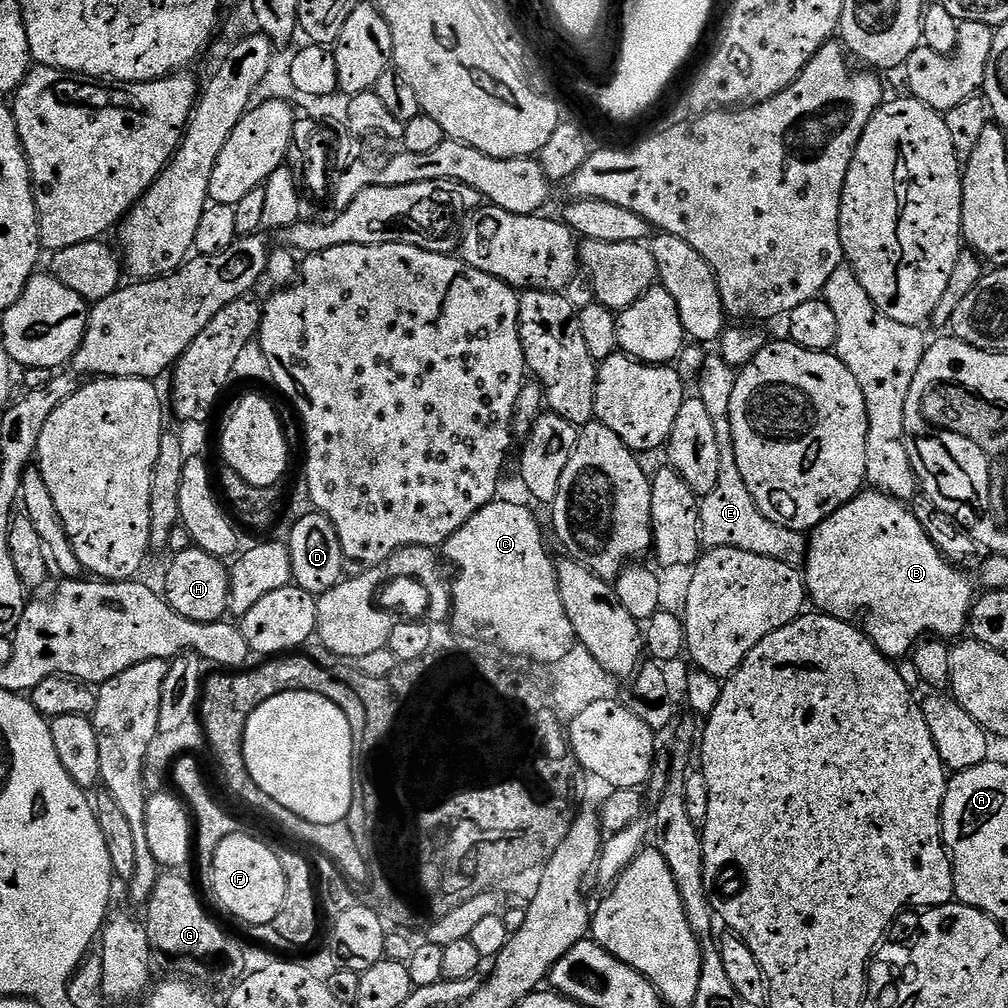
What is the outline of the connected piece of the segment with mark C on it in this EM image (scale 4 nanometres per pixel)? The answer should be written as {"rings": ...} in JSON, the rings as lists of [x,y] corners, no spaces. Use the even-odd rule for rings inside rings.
{"rings":[[[493,500],[443,544],[442,556],[460,571],[450,588],[450,620],[462,635],[551,666],[576,647],[576,631],[558,594],[556,564],[548,557],[544,532],[526,505]]]}

